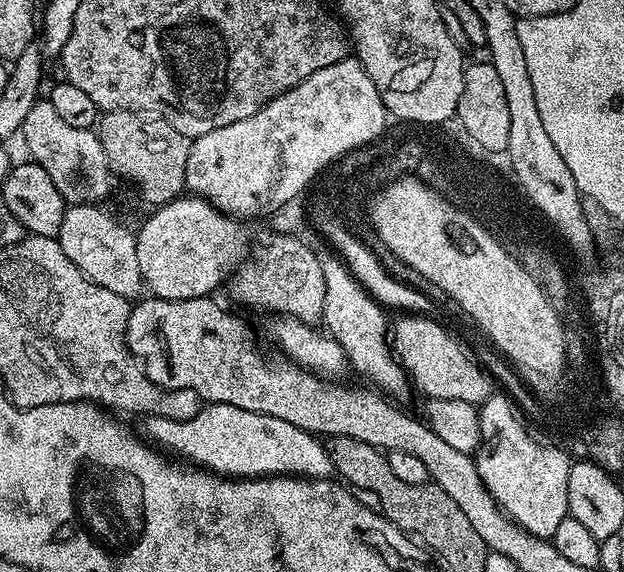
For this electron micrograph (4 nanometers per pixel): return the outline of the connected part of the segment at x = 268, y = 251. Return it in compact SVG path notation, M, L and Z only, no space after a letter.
M280 234L260 247L234 271L232 298L244 306L257 306L260 310L273 310L273 315L297 318L299 322L316 324L324 312L326 284L322 280L321 255L315 254L300 238Z

